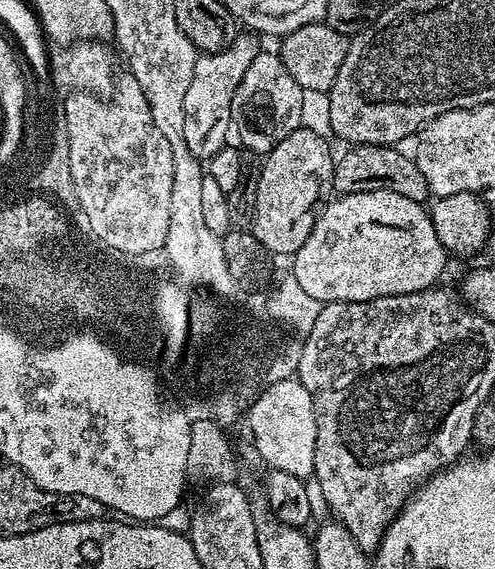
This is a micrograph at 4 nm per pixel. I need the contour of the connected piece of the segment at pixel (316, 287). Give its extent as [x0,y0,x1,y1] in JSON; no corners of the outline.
[293,190,449,304]

